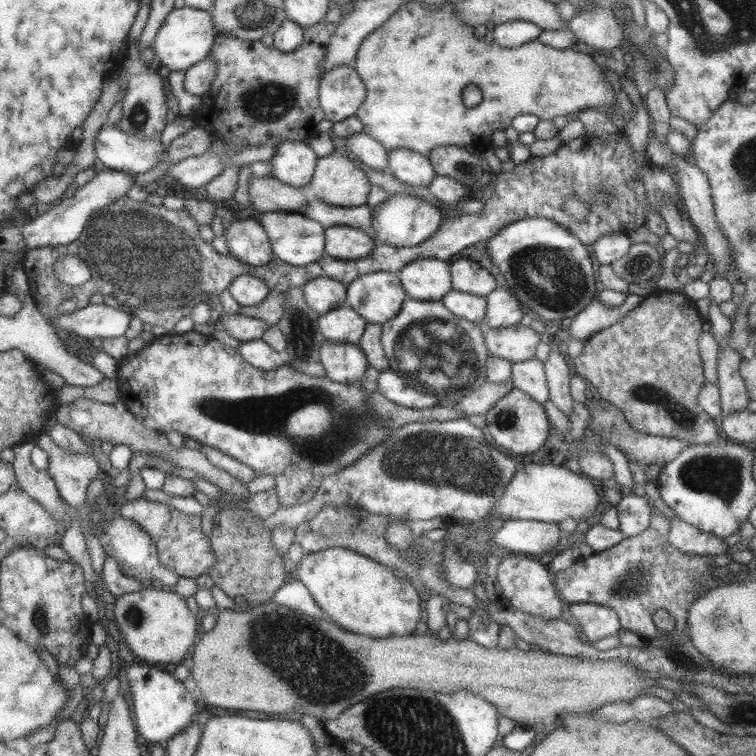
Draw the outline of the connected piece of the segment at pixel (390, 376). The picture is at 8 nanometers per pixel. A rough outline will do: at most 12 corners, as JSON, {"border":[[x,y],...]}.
{"border":[[392,368],[380,371],[376,391],[407,408],[437,404],[435,396],[405,386]]}

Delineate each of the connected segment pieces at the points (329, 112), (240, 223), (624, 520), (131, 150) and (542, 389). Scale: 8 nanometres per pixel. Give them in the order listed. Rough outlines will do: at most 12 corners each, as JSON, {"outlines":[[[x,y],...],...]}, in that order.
{"outlines":[[[352,64],[318,80],[331,123],[354,116],[365,86]],[[235,220],[224,237],[228,252],[245,264],[274,258],[257,220]],[[633,493],[621,495],[615,508],[624,538],[649,525],[652,506]],[[106,123],[95,134],[103,168],[136,175],[153,168],[159,139]],[[536,358],[510,363],[513,388],[543,404],[544,366]]]}

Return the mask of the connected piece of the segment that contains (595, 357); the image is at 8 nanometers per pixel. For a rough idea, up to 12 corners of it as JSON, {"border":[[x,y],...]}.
{"border":[[644,295],[584,340],[573,374],[636,431],[707,445],[705,319]]}

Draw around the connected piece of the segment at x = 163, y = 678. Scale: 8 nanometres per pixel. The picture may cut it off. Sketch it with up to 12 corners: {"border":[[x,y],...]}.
{"border":[[125,670],[137,732],[151,745],[188,727],[191,692],[167,672]]}

